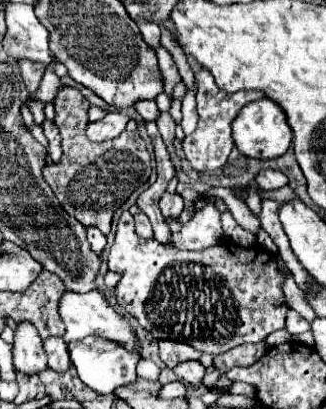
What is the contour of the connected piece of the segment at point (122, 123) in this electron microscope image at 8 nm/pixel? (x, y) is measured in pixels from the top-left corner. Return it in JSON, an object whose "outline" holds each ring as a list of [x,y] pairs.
{"outline":[[[117,111],[107,113],[101,121],[87,125],[87,137],[91,141],[107,141],[107,139],[113,139],[113,137],[121,135],[121,131],[127,127],[127,121],[129,121],[127,115],[121,115]]]}

